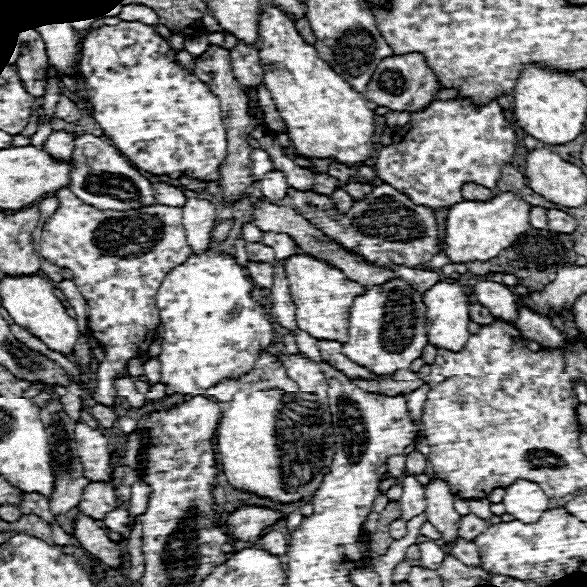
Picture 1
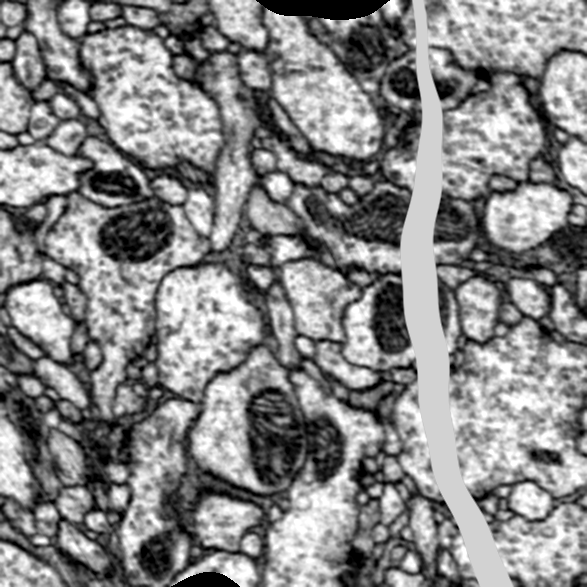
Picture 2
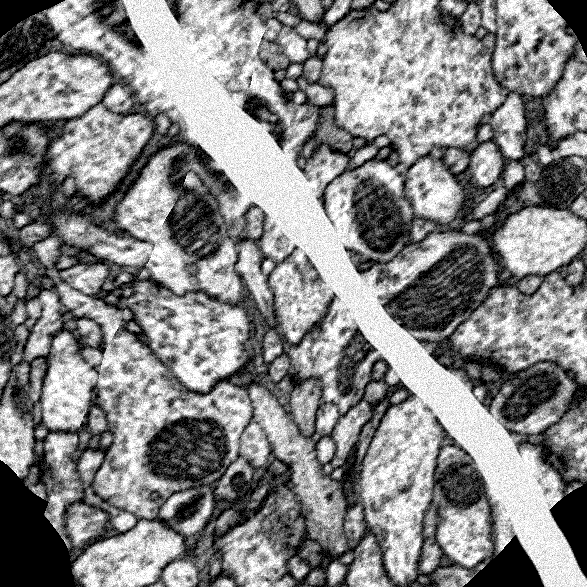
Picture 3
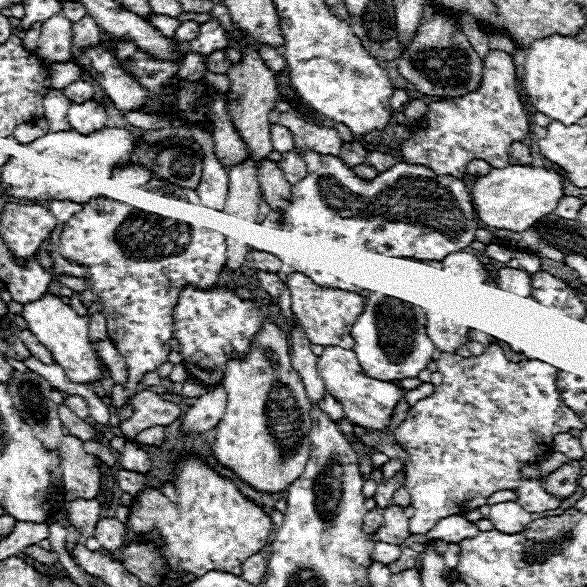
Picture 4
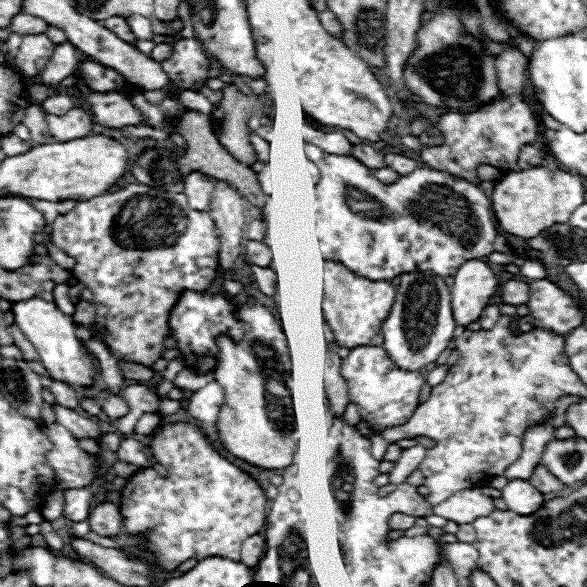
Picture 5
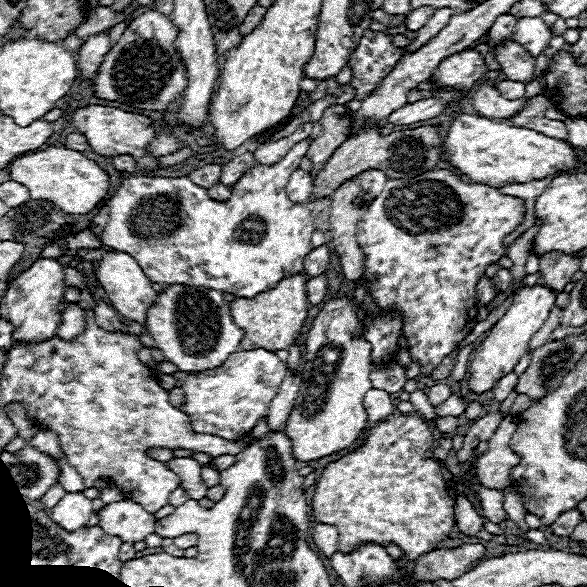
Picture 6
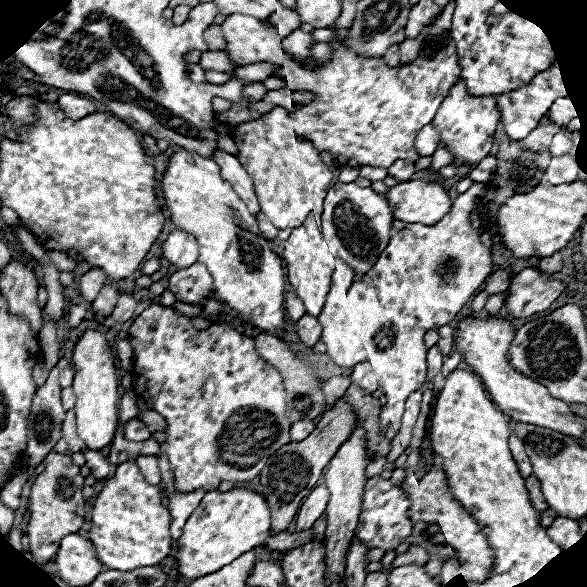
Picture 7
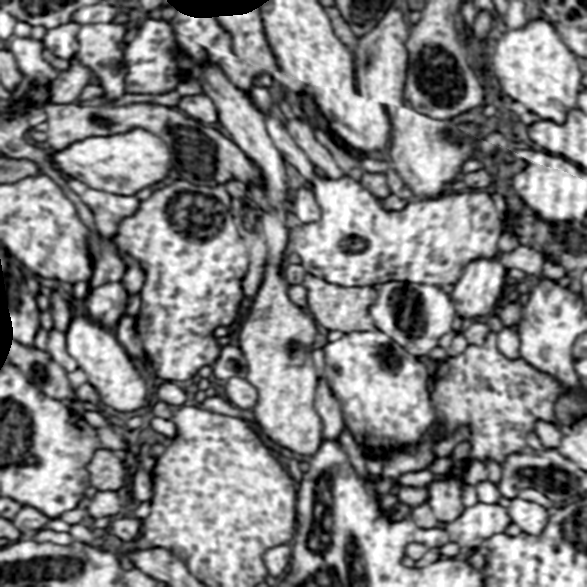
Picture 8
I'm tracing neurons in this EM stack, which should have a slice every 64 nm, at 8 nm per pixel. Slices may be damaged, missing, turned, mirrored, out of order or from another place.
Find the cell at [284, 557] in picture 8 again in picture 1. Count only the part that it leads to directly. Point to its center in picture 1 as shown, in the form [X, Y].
[276, 543]

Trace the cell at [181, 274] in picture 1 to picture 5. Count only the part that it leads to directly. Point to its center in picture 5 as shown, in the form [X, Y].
[197, 320]

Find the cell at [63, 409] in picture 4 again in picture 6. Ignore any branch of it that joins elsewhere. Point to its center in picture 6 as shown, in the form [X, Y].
[479, 431]

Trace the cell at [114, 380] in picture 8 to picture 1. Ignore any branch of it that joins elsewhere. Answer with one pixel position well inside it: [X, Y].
[31, 300]

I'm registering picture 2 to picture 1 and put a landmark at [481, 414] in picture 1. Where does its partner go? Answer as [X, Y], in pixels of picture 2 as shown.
[482, 412]

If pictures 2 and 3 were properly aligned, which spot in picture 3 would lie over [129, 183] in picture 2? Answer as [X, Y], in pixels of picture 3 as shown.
[200, 501]

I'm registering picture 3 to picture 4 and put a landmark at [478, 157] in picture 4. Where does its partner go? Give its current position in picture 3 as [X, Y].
[532, 297]

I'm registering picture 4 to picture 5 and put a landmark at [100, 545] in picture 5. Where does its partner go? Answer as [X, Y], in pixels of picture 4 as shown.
[107, 559]

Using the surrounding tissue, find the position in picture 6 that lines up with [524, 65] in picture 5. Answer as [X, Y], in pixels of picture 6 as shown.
[77, 70]

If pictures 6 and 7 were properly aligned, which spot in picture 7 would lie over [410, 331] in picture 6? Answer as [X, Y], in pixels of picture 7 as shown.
[187, 335]

